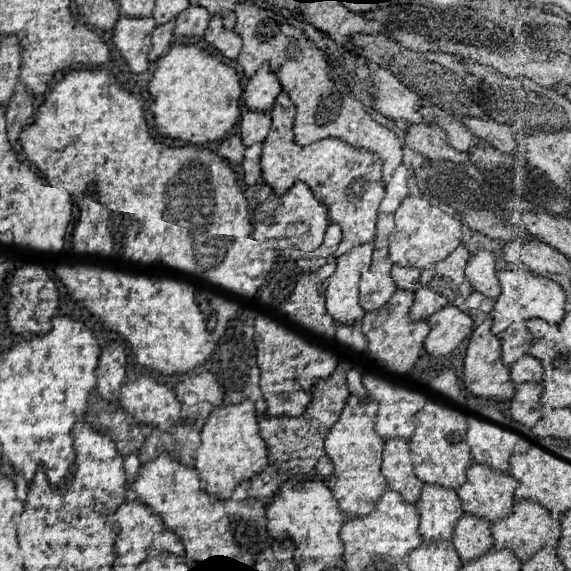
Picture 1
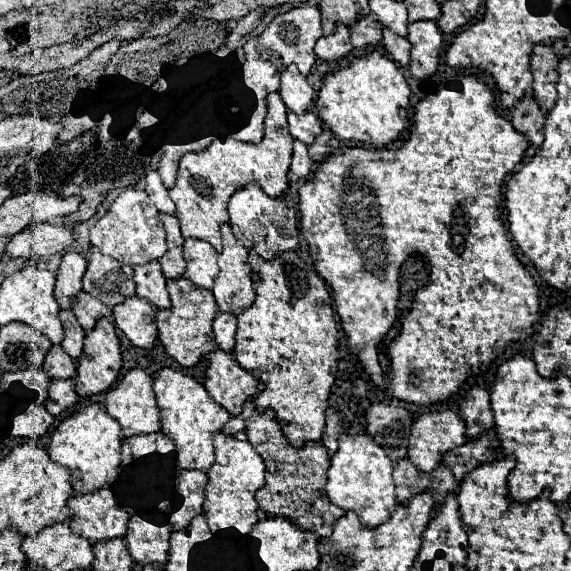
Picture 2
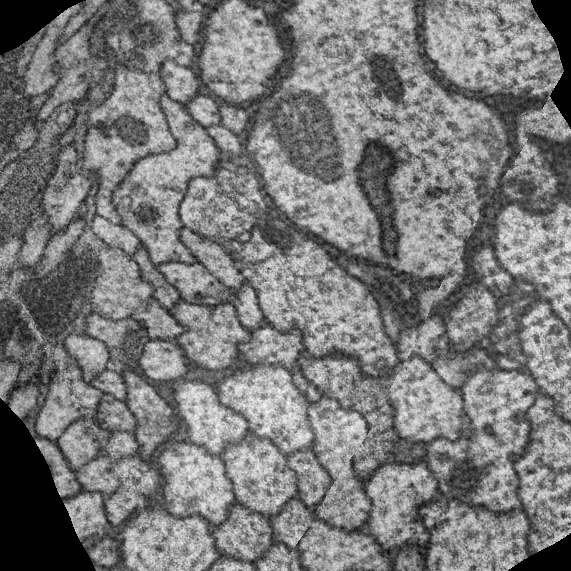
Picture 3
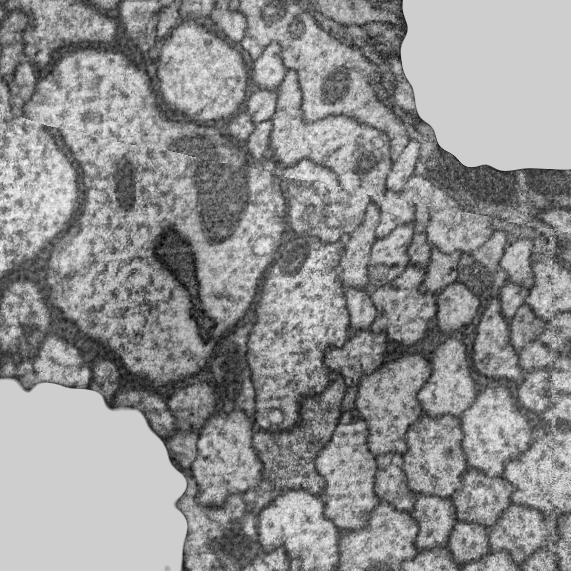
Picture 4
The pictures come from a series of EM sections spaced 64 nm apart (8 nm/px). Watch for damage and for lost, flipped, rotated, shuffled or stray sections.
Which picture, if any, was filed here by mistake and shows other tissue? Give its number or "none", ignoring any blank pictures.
none

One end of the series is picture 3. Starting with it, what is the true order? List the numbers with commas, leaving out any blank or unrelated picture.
3, 4, 1, 2

